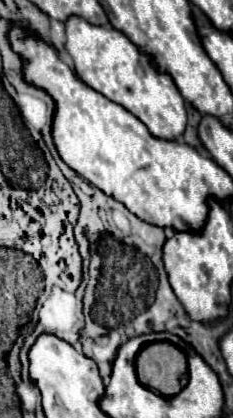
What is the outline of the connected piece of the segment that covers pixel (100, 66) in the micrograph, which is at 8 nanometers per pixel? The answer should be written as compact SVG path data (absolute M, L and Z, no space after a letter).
M69 17L65 23L67 43L65 49L75 63L75 71L79 79L105 95L107 99L119 103L137 119L141 119L153 137L165 141L177 141L183 137L187 125L187 111L181 93L169 75L157 73L149 63L149 57L143 55L137 45L133 45L123 33L113 27L97 27L89 25L81 17Z

